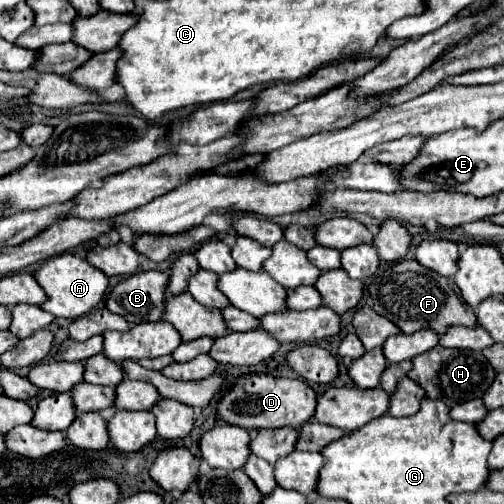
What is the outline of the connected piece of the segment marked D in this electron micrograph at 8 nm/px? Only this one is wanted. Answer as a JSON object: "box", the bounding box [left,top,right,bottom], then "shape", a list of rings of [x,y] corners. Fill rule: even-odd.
{"box":[216,374,316,428],"shape":[[[244,374],[238,376],[230,390],[216,402],[218,420],[242,428],[298,428],[312,418],[316,394],[304,380],[274,378],[272,374]]]}

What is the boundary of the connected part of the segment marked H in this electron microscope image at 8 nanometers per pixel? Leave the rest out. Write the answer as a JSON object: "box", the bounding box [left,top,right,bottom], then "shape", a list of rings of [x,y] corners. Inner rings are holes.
{"box":[408,346,494,408],"shape":[[[434,346],[432,350],[428,350],[428,354],[418,354],[416,358],[412,358],[412,370],[408,372],[408,378],[412,378],[426,392],[426,398],[442,400],[450,408],[460,402],[480,398],[484,390],[492,384],[494,376],[494,368],[486,362],[486,358],[480,352],[468,354],[466,350],[442,346]]]}

